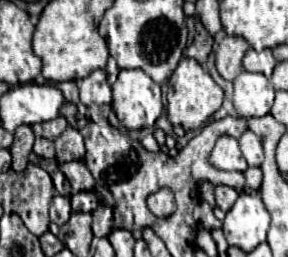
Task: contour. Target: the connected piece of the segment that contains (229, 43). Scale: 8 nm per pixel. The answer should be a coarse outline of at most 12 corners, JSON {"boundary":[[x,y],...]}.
{"boundary":[[226,36],[216,50],[216,70],[234,80],[250,44]]}

